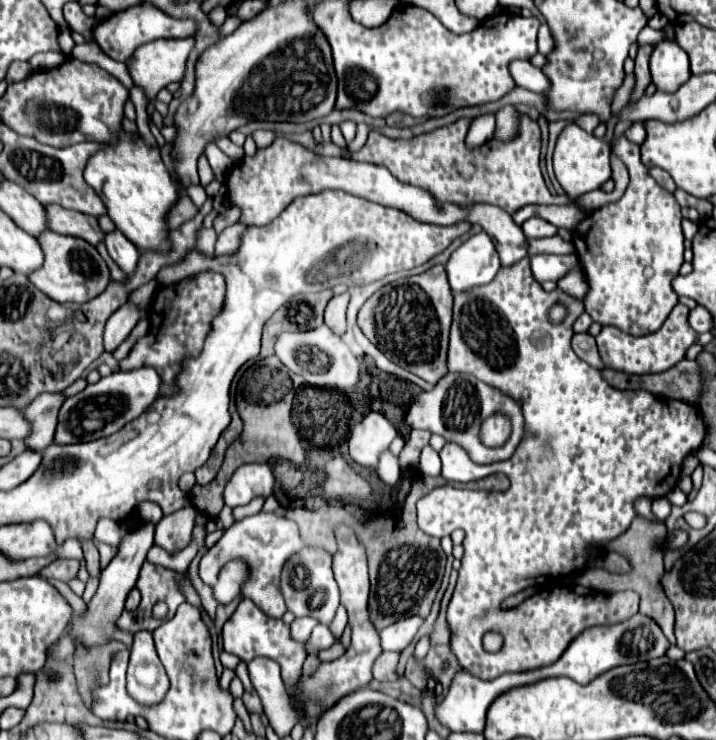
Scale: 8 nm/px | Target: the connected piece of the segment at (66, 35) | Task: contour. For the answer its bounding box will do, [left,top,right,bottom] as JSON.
[59,26,75,54]

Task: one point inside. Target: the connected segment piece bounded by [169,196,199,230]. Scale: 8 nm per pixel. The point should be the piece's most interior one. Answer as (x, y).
(184, 210)

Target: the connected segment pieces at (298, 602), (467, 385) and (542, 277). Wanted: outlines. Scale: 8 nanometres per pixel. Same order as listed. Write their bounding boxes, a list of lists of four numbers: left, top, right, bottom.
[[281,550,339,626],[399,372,523,468],[529,254,577,282]]

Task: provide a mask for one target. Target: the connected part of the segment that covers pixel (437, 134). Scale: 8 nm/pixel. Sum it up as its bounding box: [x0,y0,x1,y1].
[349,114,573,212]

